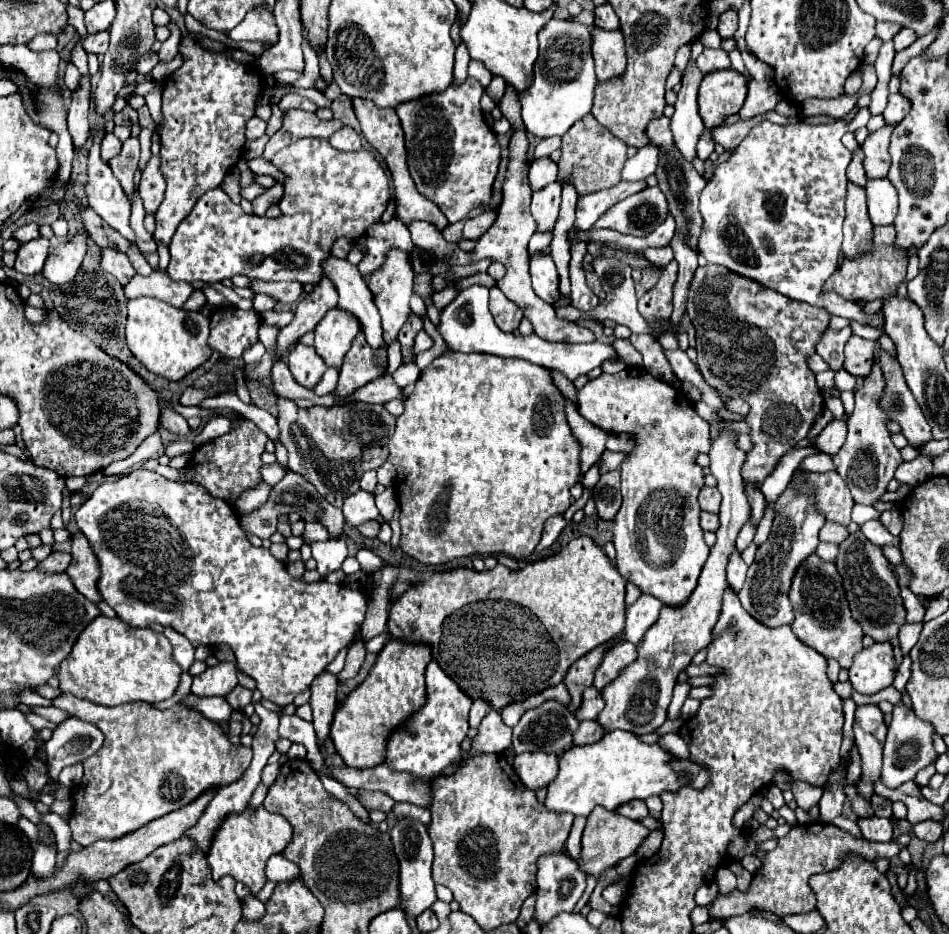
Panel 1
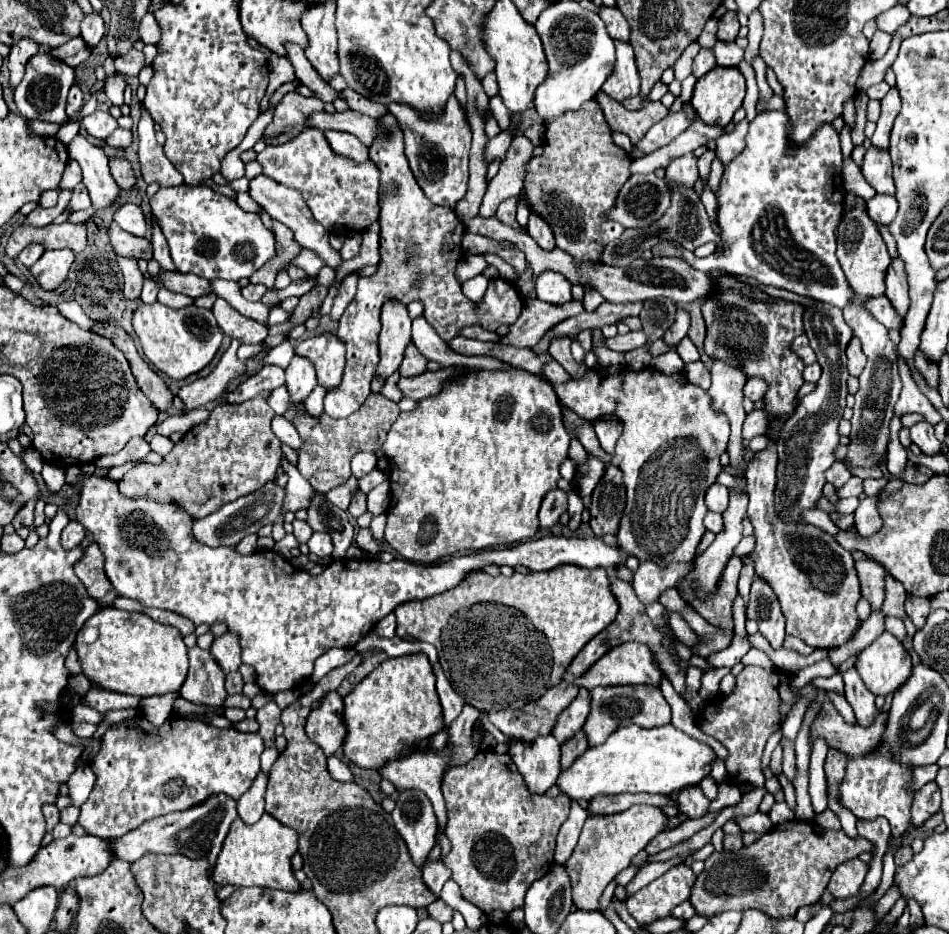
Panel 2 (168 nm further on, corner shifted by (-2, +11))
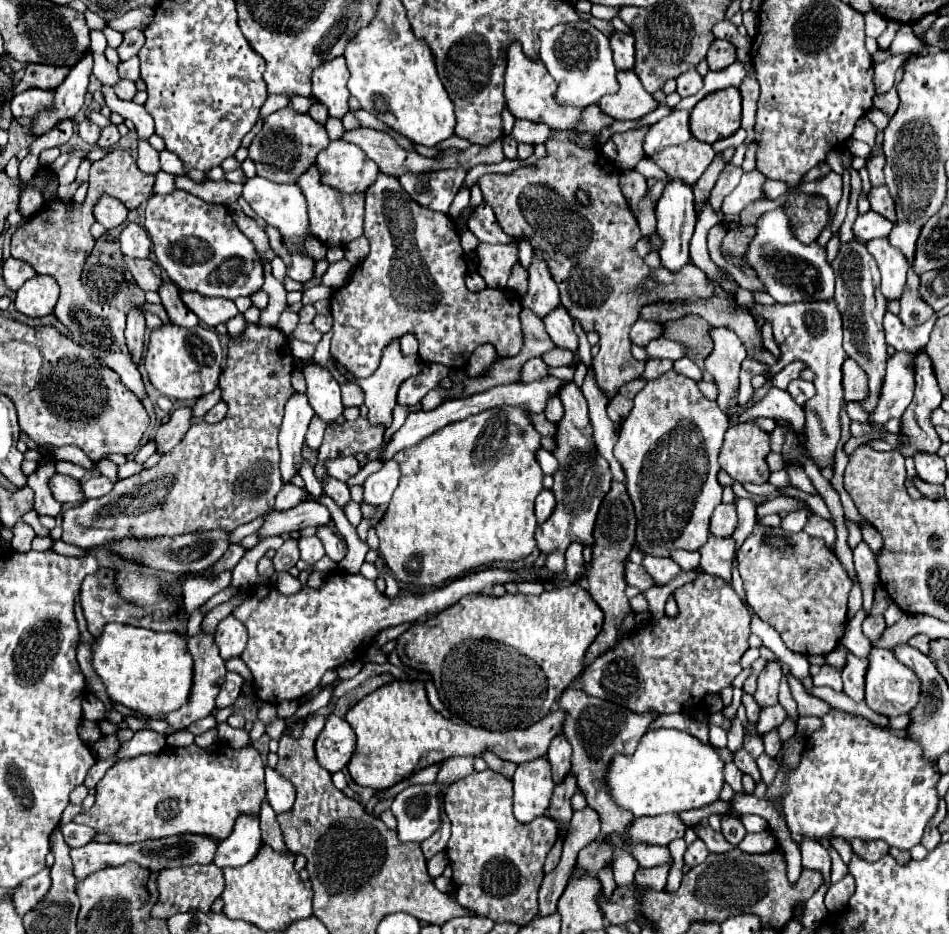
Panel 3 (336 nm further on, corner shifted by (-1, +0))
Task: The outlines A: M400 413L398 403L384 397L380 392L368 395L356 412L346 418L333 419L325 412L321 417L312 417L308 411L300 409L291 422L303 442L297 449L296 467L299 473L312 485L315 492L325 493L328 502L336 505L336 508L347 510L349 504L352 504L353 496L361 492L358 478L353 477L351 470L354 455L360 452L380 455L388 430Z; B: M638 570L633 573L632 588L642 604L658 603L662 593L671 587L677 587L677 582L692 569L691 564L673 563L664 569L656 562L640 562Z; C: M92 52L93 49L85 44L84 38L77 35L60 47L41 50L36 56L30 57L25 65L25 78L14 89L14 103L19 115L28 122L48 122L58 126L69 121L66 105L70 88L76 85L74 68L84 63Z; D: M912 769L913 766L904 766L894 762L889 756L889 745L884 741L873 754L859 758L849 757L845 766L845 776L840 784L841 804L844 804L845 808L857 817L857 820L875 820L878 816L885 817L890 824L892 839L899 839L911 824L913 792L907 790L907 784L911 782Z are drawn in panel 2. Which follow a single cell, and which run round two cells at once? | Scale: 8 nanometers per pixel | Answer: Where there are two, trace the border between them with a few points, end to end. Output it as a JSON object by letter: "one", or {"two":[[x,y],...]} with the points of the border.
{"A":{"two":[[352,476],[341,484],[333,486],[325,493]]},"B":"one","C":{"two":[[48,49],[53,56],[73,68]]},"D":"one"}

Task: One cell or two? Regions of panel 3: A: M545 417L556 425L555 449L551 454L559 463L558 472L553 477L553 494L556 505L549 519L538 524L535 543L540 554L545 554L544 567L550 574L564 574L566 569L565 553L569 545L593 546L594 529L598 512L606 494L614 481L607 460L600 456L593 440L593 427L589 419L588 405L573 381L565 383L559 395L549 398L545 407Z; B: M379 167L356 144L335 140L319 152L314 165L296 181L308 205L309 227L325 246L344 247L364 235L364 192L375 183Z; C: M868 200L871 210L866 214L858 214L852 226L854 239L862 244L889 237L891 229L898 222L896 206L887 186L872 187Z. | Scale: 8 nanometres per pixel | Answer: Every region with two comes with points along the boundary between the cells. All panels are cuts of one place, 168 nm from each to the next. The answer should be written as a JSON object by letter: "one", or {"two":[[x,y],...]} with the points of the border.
{"A":{"two":[[559,395],[558,398],[562,404],[563,413],[557,424]]},"B":{"two":[[314,165],[319,179],[323,183],[330,187],[335,187],[343,193],[363,193]]},"C":{"two":[[871,210],[883,215],[894,224]]}}

